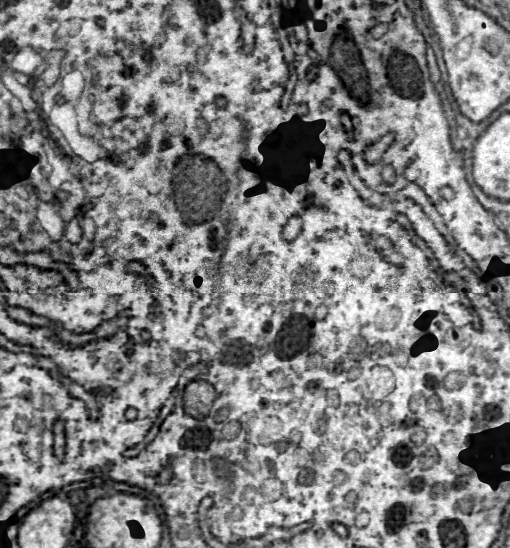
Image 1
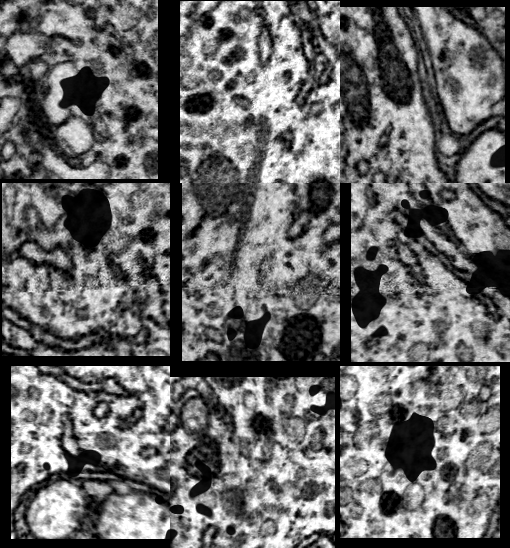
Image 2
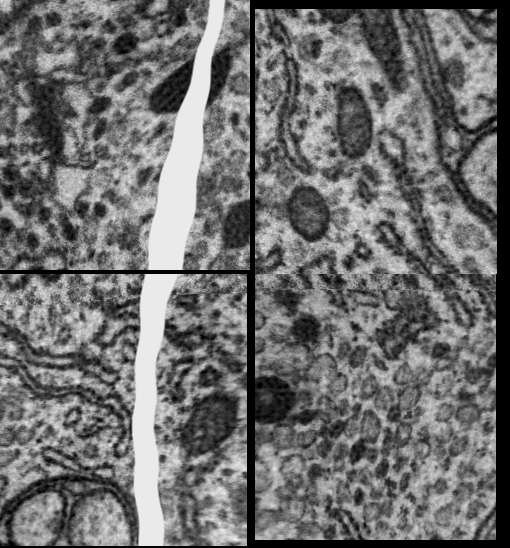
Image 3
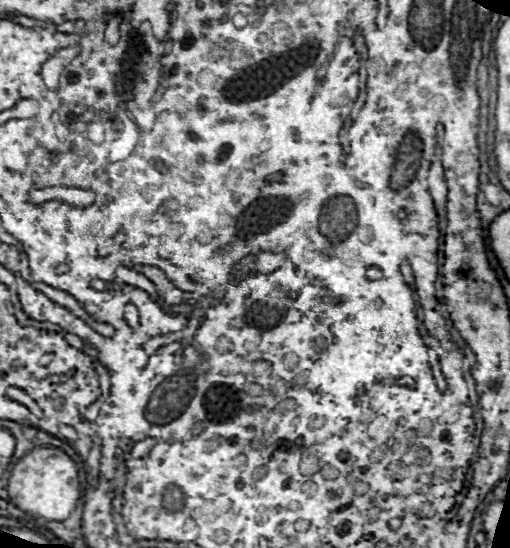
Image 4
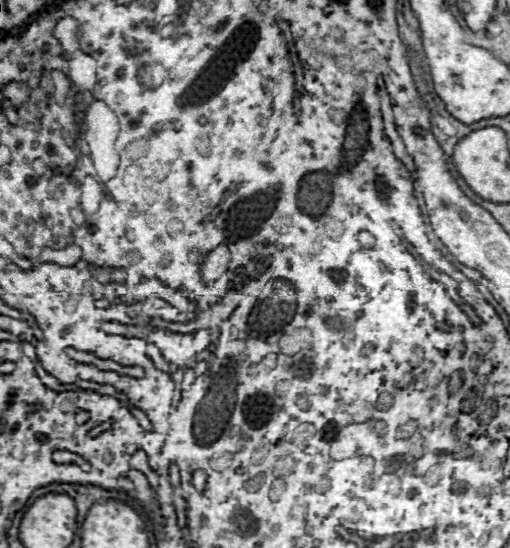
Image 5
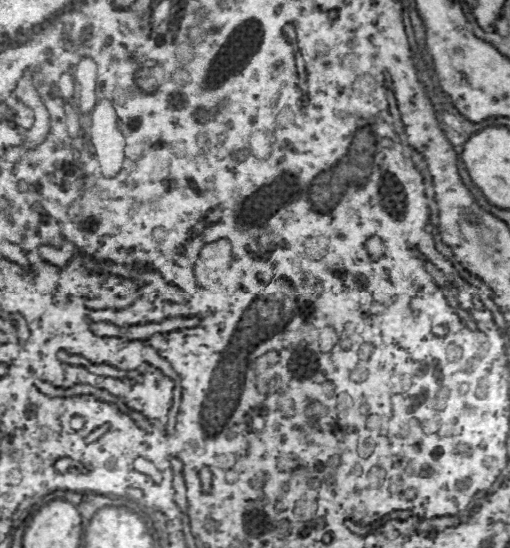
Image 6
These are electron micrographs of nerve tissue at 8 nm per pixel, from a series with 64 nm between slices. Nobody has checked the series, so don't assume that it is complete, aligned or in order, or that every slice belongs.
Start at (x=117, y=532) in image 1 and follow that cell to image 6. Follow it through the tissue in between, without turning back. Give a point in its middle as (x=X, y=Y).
(x=119, y=546)

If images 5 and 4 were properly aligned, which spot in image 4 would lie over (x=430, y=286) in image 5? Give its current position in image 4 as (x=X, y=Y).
(x=416, y=344)

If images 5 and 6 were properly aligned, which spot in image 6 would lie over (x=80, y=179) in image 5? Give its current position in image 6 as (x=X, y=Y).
(x=82, y=177)

